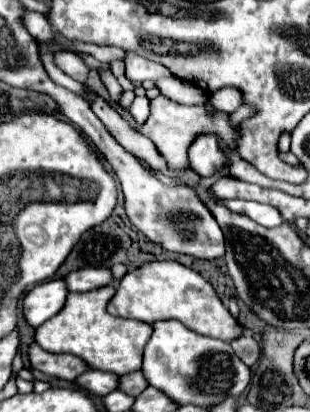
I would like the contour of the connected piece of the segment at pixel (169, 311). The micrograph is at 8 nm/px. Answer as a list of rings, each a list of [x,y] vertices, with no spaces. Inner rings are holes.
[[[151,261],[127,271],[117,287],[117,293],[107,303],[107,313],[125,319],[139,319],[145,323],[177,319],[195,333],[223,341],[233,341],[241,335],[241,327],[223,307],[215,289],[199,273],[177,261]]]

